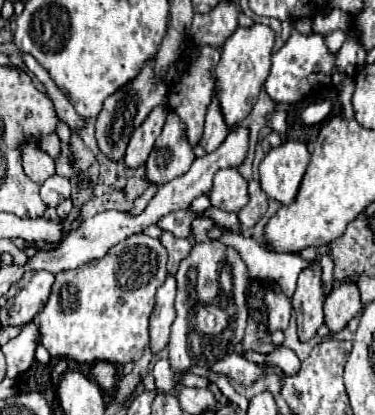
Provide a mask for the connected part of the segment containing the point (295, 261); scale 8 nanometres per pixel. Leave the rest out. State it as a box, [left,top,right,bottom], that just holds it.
[220,228,308,298]

